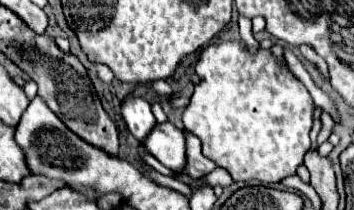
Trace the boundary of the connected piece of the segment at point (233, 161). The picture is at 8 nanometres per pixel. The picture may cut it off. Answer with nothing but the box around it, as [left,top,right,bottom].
[183,41,315,183]

